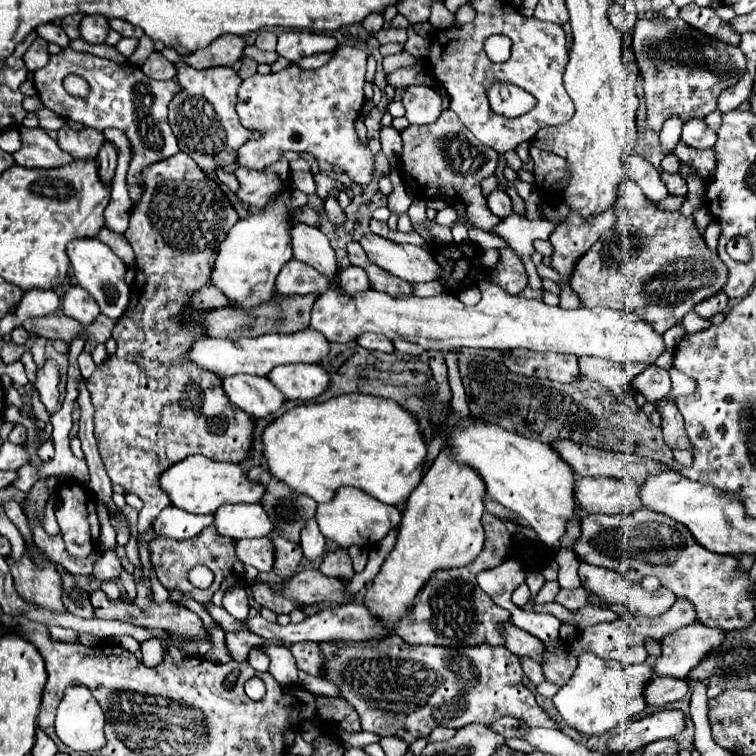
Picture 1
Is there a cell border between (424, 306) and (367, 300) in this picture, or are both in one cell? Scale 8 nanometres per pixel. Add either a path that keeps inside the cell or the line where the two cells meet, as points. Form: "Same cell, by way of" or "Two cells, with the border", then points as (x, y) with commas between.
Same cell, by way of (396, 308)

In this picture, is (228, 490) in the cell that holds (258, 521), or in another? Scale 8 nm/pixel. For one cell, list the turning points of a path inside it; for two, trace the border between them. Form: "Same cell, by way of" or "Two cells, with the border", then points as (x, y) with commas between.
Two cells, with the border (213, 514), (217, 510), (219, 510), (220, 507), (223, 506), (234, 506), (235, 504), (242, 503), (261, 503)

